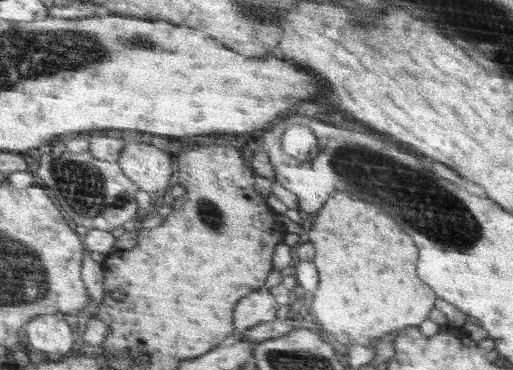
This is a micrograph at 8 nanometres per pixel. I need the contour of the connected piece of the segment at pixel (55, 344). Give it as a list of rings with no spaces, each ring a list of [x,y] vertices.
[[[64,313],[40,316],[27,326],[27,338],[33,350],[70,354],[78,342],[76,330],[66,322]]]

